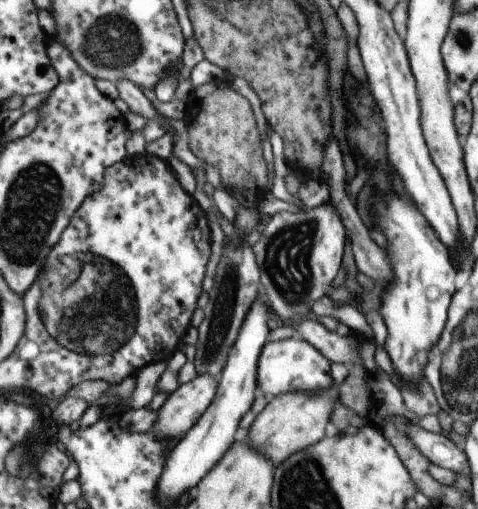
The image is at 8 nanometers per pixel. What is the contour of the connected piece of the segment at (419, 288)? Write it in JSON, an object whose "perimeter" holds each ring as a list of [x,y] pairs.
{"perimeter":[[[389,192],[383,200],[383,206],[375,206],[375,226],[381,228],[381,232],[387,238],[387,256],[391,262],[393,280],[385,286],[381,292],[381,317],[387,327],[385,350],[391,359],[391,366],[397,372],[399,380],[405,380],[409,384],[417,384],[421,378],[425,379],[425,366],[427,366],[427,352],[429,348],[439,340],[439,336],[445,330],[447,324],[449,305],[456,293],[455,266],[449,258],[448,248],[439,240],[434,228],[419,212],[416,204],[409,202],[395,192]]]}

